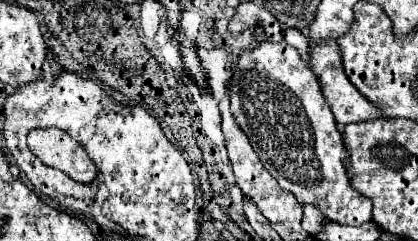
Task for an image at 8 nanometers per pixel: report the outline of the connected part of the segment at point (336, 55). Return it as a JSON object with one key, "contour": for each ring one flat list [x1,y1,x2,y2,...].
{"contour":[[325,41,321,45,311,45,311,57,309,57,309,67,317,73,319,83,323,87,323,95,337,119,337,123,341,125,349,125,349,123,359,123,359,121,369,121,369,119,377,119,381,117,381,111,367,101,355,87,353,83,349,83,343,65,341,65,341,49,337,47,335,41]]}

